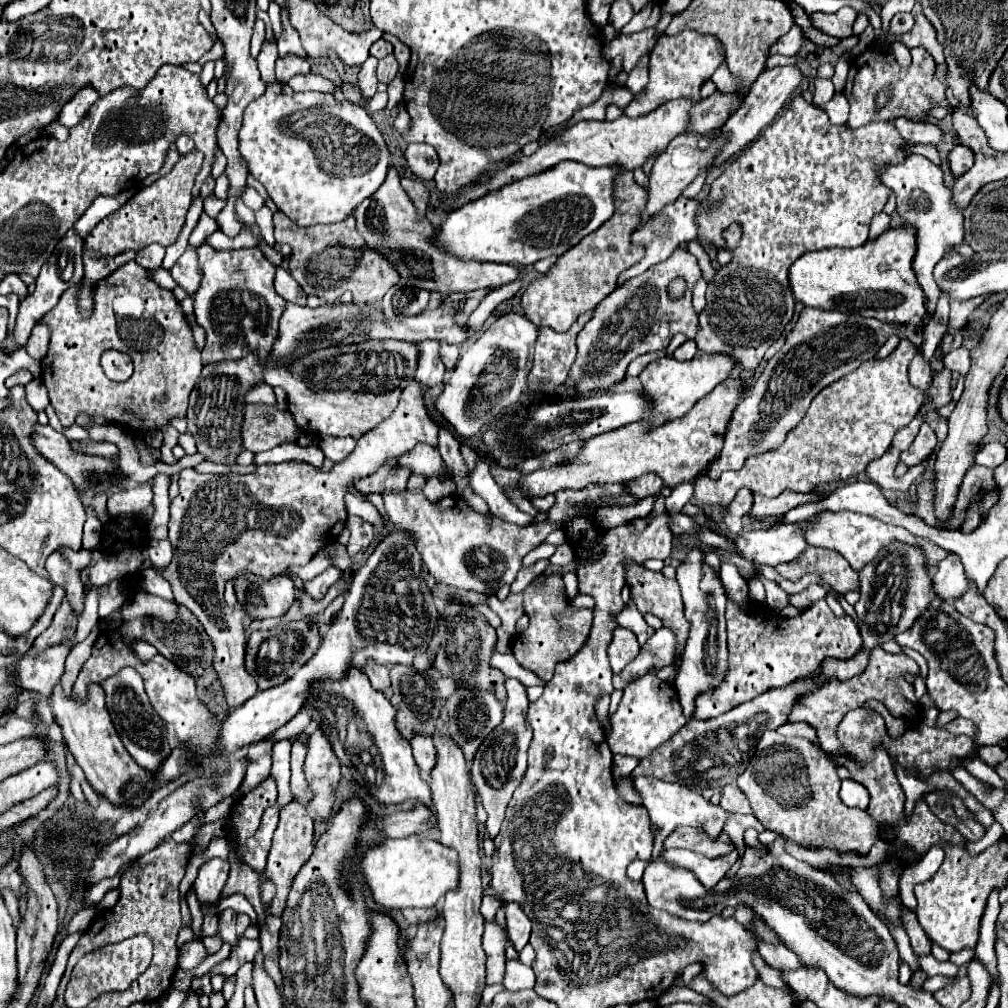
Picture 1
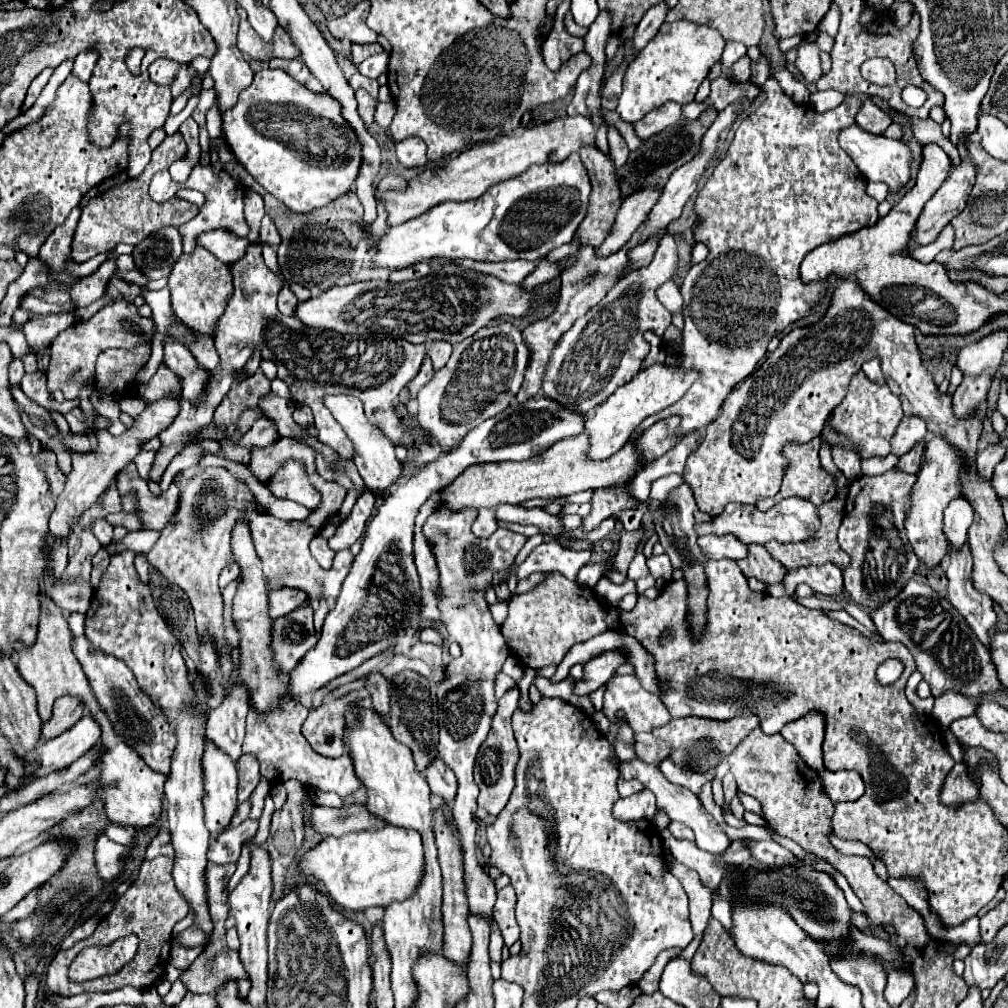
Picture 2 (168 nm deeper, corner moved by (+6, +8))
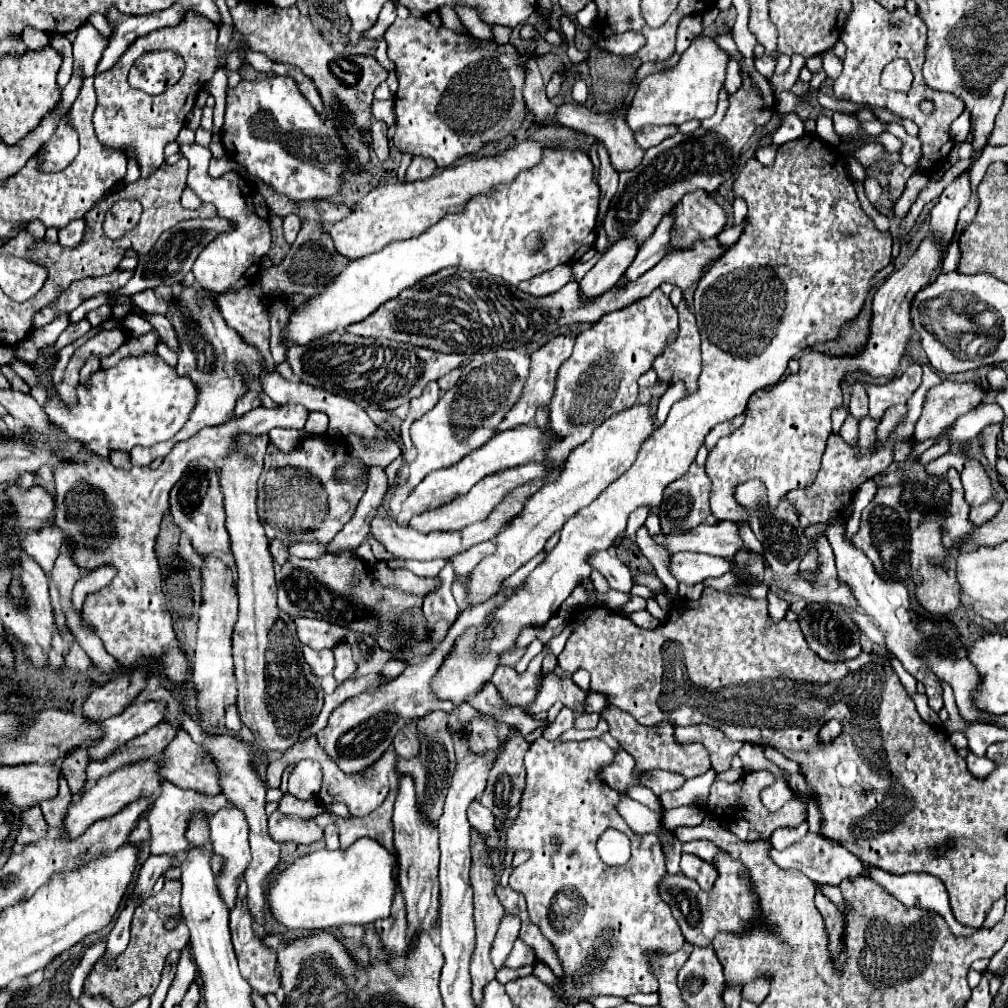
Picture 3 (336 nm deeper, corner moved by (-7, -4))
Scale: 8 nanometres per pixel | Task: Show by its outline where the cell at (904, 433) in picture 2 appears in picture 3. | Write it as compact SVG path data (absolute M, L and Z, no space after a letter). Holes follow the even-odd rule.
M944 380L928 390L922 416L916 424L916 440L924 442L946 430L960 414L974 410L986 398L986 390L974 382Z

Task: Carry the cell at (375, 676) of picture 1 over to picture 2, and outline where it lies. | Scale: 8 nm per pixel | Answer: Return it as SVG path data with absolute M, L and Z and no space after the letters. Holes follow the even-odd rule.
M377 670L369 672L365 676L365 688L371 694L371 706L381 714L381 716L389 716L389 682L385 680L383 674L379 674Z

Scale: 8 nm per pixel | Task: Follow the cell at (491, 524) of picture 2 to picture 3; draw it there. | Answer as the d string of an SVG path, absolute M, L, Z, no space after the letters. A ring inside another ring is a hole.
M480 542L472 548L468 548L464 554L456 554L456 558L450 558L452 566L454 566L454 572L456 576L464 576L464 574L470 574L474 570L474 566L486 558L488 554L492 554L496 550L494 542Z

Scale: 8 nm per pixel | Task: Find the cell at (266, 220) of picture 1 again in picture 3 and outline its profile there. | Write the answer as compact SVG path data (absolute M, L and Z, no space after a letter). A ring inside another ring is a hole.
M198 144L180 146L182 156L190 162L188 182L186 186L192 188L202 202L212 202L218 208L218 216L230 218L234 222L234 230L210 242L194 262L194 276L196 282L214 290L216 294L238 292L244 286L250 286L260 270L260 258L266 256L270 250L270 226L266 220L258 218L252 206L254 188L240 176L240 174L224 174L220 178L210 178L208 174L208 158L212 158L210 150Z

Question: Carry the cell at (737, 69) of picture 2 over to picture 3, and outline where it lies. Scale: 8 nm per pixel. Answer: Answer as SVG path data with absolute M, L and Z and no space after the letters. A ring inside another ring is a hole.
M728 60L728 66L726 66L726 82L724 82L724 88L734 94L742 84L742 76L740 76L740 68L738 68L738 62L736 60Z

